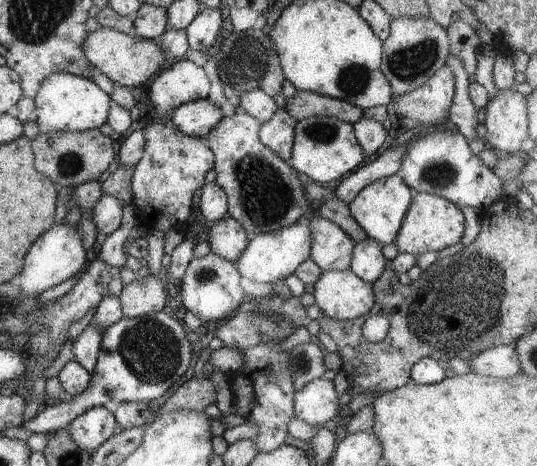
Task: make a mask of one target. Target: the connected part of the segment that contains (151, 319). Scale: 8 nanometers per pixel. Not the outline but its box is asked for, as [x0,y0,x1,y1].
[20,311,192,434]

